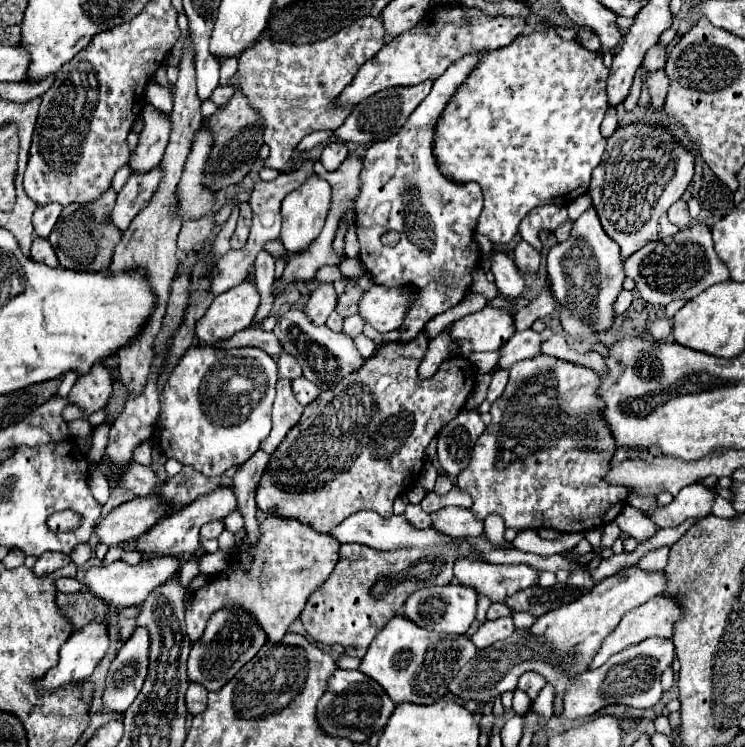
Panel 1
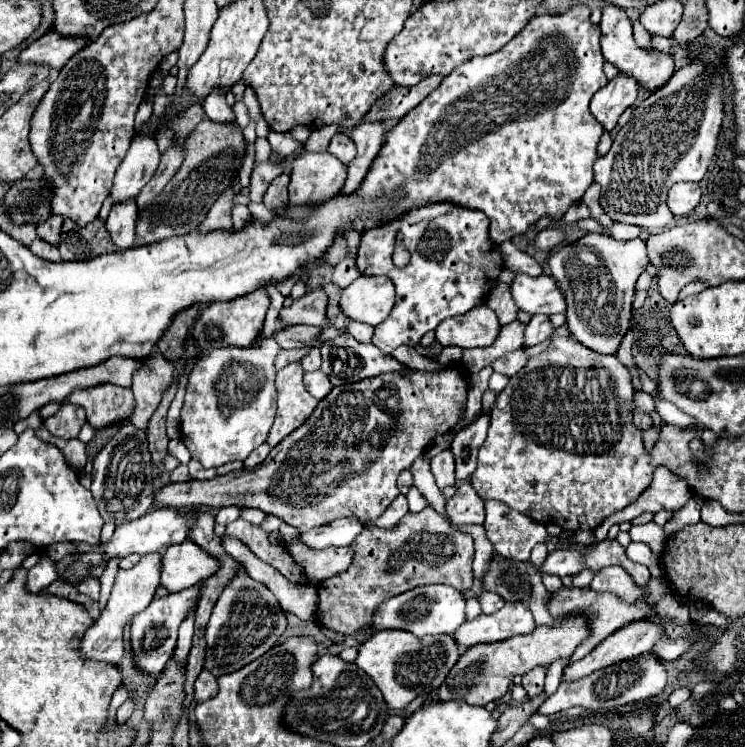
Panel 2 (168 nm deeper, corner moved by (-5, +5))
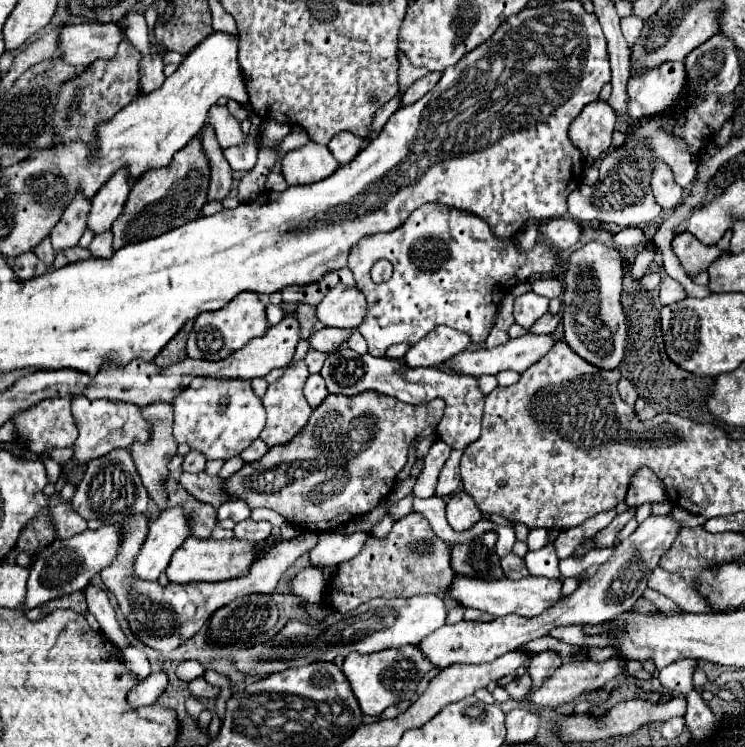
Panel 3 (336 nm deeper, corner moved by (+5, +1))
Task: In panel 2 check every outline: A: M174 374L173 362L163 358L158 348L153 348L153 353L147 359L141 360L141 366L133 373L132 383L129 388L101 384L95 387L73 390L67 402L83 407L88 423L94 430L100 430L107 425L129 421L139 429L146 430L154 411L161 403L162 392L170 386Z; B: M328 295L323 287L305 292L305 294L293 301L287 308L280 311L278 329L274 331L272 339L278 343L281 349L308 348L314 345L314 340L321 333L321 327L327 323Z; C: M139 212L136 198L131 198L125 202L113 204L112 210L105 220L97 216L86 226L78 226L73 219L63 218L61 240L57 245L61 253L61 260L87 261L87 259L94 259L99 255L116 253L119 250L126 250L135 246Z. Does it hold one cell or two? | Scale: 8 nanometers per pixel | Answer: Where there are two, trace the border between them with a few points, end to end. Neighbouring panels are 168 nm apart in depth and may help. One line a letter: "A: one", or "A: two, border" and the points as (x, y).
A: two, border (130, 388), (134, 399), (134, 406), (129, 420)
B: two, border (320, 327), (299, 323), (278, 328)
C: two, border (105, 220), (104, 224), (107, 233), (119, 249)

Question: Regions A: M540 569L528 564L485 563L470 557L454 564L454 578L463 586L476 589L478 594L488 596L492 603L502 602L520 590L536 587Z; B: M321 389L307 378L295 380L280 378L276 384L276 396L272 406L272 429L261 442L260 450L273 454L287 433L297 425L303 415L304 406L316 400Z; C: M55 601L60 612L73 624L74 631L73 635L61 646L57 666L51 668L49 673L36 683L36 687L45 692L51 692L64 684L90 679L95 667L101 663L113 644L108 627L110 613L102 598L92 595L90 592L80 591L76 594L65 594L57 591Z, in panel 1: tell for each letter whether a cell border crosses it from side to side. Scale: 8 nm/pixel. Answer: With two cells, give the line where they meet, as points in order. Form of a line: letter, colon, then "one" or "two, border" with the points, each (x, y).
A: one
B: two, border (292, 381), (291, 391), (303, 406)
C: two, border (107, 623), (103, 620), (92, 619), (74, 630)

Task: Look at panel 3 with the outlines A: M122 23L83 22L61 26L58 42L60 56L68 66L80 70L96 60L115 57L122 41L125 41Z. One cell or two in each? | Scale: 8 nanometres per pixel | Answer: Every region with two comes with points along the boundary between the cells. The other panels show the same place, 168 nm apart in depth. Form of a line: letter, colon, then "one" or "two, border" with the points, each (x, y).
A: one

